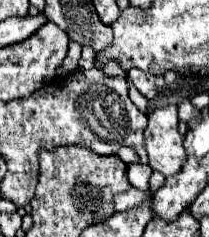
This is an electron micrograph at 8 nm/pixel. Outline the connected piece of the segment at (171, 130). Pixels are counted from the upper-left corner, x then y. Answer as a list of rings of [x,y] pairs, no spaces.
[[[163,106],[149,112],[149,124],[145,128],[145,150],[149,154],[149,166],[163,176],[179,174],[185,162],[183,138],[177,130],[177,106]]]

